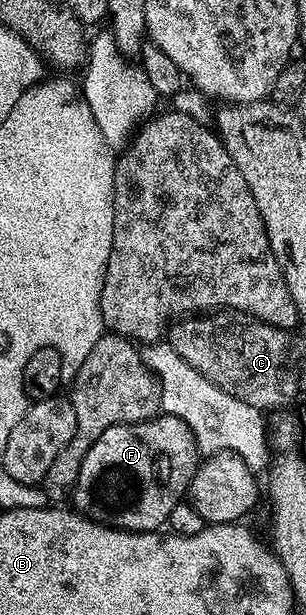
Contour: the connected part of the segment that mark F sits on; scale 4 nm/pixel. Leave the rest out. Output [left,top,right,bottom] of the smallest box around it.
[72,415,200,534]

